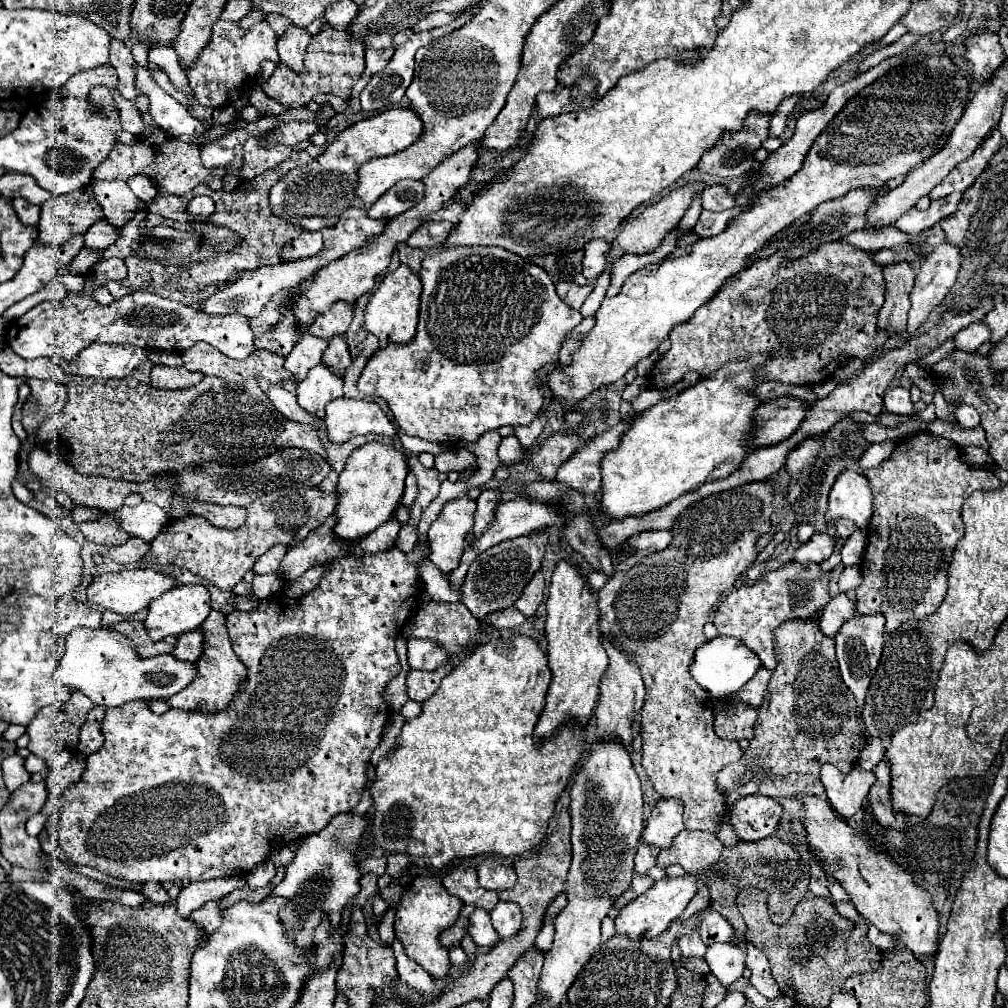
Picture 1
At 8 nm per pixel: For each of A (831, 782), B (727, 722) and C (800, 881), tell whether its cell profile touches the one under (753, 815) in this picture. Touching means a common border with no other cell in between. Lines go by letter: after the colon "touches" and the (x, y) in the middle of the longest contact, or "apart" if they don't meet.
A: apart
B: apart
C: touches (757, 840)

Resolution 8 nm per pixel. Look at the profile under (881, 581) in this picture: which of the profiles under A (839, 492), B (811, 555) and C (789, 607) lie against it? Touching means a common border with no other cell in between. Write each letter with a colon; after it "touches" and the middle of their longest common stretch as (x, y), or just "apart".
A: touches (872, 498)
B: apart
C: apart

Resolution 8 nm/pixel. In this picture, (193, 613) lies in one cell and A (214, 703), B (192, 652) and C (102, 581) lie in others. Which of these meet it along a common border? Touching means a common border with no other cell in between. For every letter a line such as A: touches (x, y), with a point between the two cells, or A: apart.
A: touches (205, 619)
B: touches (188, 632)
C: touches (161, 594)

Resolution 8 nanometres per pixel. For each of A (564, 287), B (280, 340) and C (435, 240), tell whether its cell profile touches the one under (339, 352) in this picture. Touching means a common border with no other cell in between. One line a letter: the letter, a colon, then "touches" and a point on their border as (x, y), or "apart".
A: apart
B: apart
C: apart

